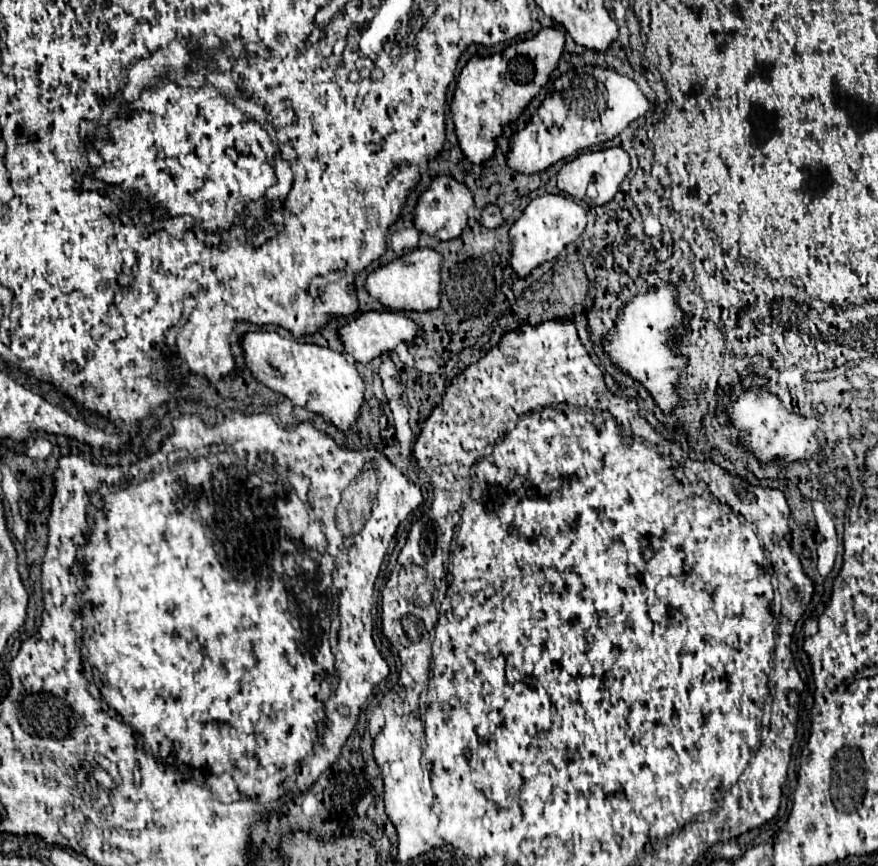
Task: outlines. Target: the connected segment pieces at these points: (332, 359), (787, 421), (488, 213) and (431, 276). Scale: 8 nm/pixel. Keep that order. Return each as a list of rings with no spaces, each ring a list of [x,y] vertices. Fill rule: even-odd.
[[[247,332],[241,336],[245,366],[251,376],[277,394],[287,396],[295,406],[309,408],[347,432],[359,418],[365,384],[357,368],[341,354],[325,346],[307,344],[297,338],[283,338],[277,332]]]
[[[749,370],[749,374],[741,380],[745,386],[749,386],[749,390],[739,396],[737,400],[725,400],[723,408],[731,414],[733,424],[741,430],[741,442],[745,442],[749,446],[749,450],[761,460],[761,462],[771,462],[775,456],[781,456],[787,462],[793,460],[801,460],[807,456],[815,456],[819,452],[817,440],[815,440],[815,432],[821,426],[821,420],[815,418],[805,418],[793,412],[787,412],[779,398],[769,394],[763,388],[761,378],[755,376],[755,372]]]
[[[489,204],[481,210],[481,218],[479,218],[479,224],[485,226],[485,228],[497,228],[503,224],[503,218],[501,218],[501,210],[499,206],[495,204]]]
[[[415,248],[407,254],[403,254],[401,258],[395,258],[389,264],[383,264],[379,268],[375,268],[363,288],[375,298],[379,300],[385,308],[389,310],[417,310],[417,312],[425,312],[425,310],[433,310],[439,306],[439,284],[441,284],[441,254],[437,254],[431,248]]]

